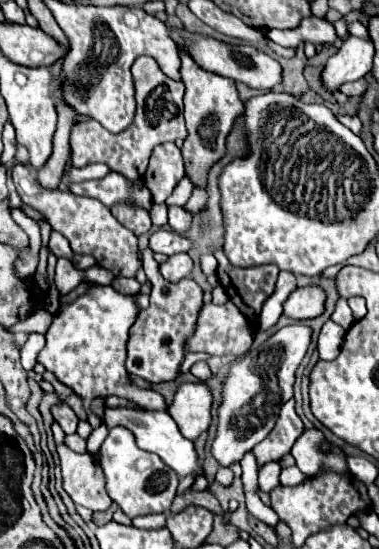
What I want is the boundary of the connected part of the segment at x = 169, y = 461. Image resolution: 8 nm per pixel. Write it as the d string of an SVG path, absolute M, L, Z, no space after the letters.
M105 406L103 412L103 422L107 424L107 428L115 428L115 426L123 426L127 430L131 430L135 434L135 442L139 444L141 450L147 452L155 452L167 466L171 466L181 478L197 472L203 474L201 462L197 458L197 452L193 448L193 442L183 438L179 428L175 426L175 420L163 412L163 410L139 410L139 408L125 408L125 406L117 406L117 408L109 408Z

